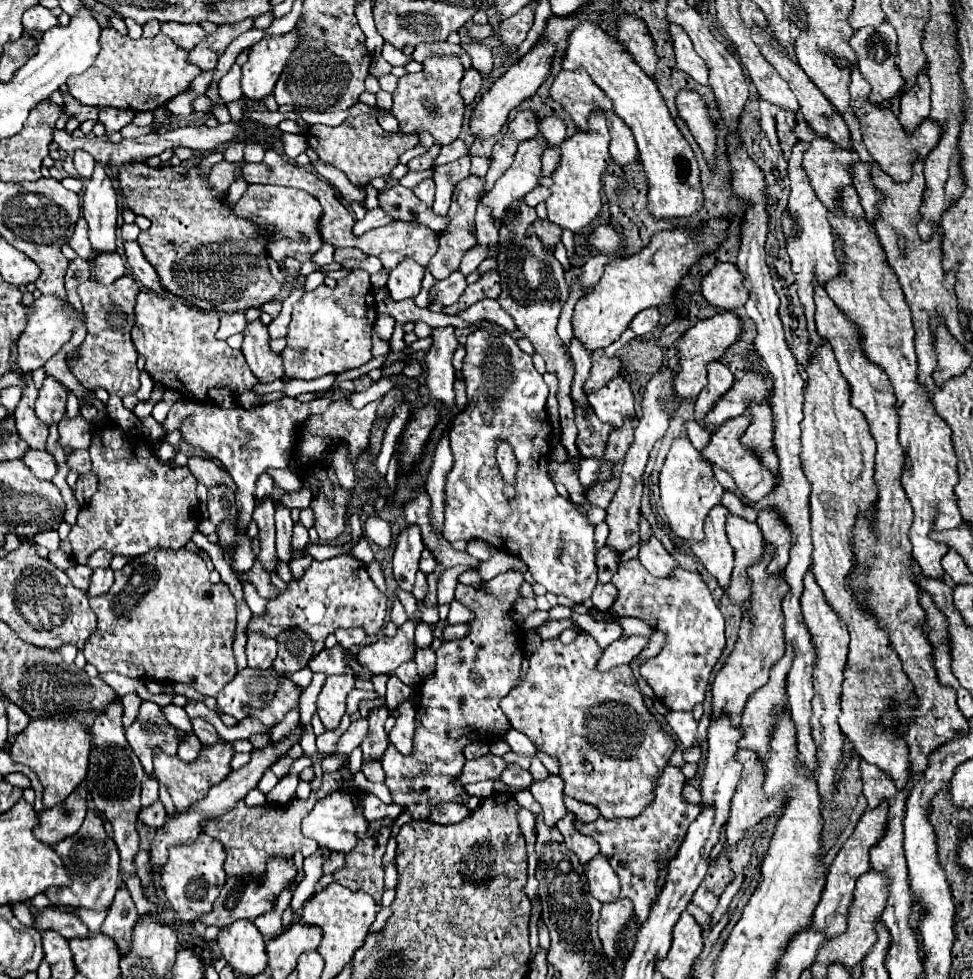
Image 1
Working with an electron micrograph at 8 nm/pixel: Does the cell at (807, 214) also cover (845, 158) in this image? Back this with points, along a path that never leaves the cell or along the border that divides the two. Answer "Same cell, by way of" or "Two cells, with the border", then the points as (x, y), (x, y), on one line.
Two cells, with the border (797, 142), (803, 142), (808, 145), (807, 151), (804, 153), (803, 168), (810, 178), (810, 183), (818, 199), (829, 209), (829, 212)

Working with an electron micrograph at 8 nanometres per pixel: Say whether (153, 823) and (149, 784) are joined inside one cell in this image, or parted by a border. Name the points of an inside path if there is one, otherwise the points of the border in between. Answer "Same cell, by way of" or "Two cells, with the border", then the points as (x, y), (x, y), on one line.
Two cells, with the border (141, 808), (151, 807), (156, 801), (160, 800)

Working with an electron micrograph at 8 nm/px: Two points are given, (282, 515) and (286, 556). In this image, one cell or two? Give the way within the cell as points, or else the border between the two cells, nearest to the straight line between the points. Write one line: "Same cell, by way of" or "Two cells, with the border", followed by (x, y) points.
Same cell, by way of (280, 528)

